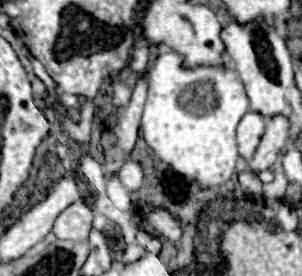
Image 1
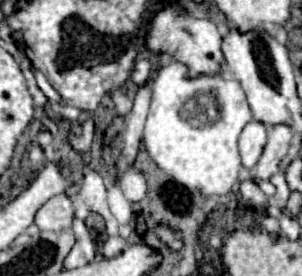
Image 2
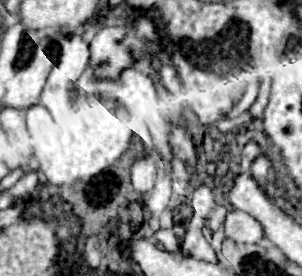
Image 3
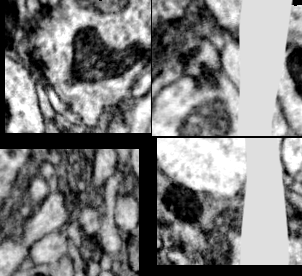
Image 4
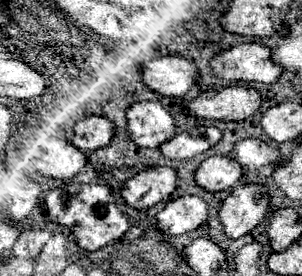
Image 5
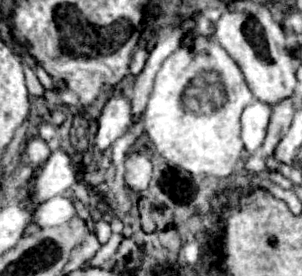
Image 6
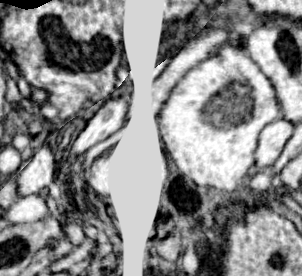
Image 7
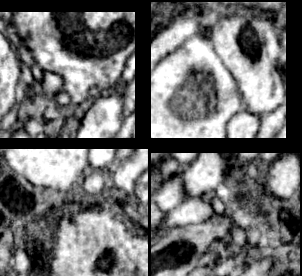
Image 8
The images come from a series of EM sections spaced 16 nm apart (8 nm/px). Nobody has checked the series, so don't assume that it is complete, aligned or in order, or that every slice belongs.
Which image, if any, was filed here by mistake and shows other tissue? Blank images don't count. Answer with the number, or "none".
5

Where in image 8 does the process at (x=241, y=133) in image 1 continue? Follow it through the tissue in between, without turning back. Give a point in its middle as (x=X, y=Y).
(x=241, y=131)

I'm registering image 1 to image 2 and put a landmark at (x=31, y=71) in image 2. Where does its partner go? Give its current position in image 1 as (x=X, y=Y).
(x=29, y=58)

